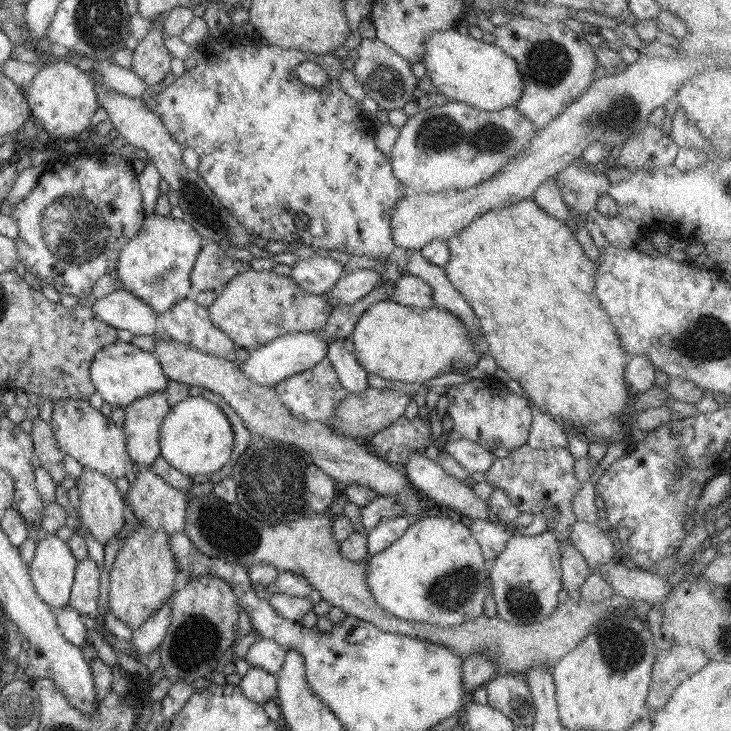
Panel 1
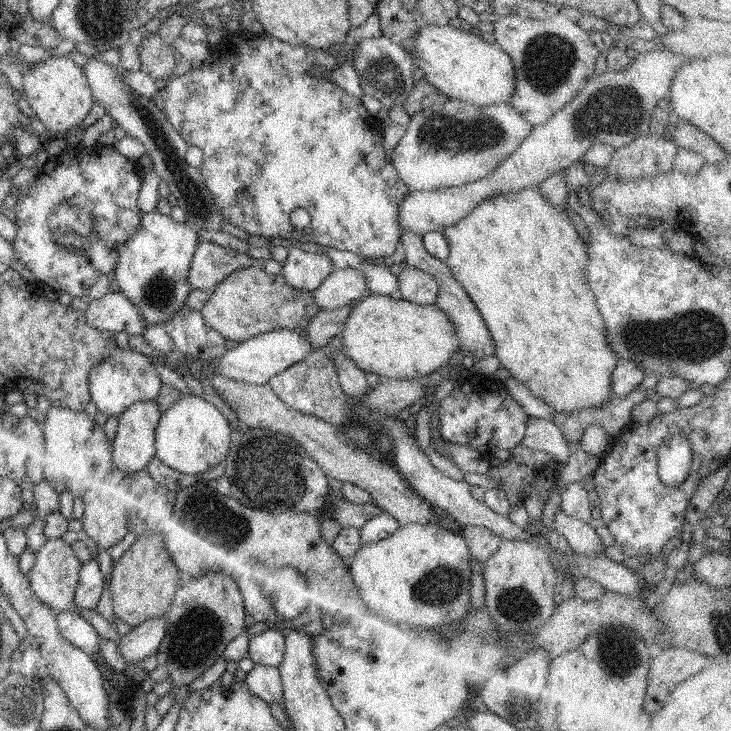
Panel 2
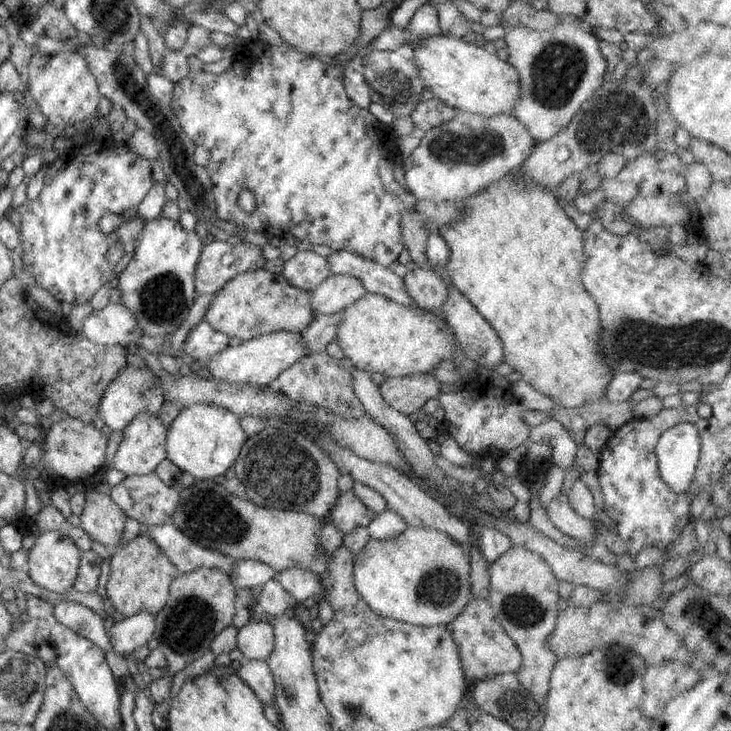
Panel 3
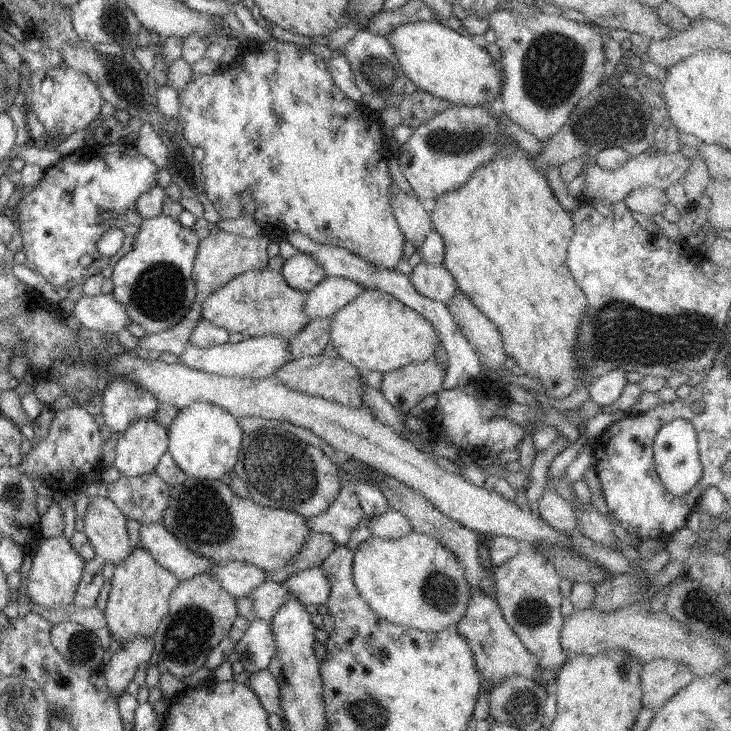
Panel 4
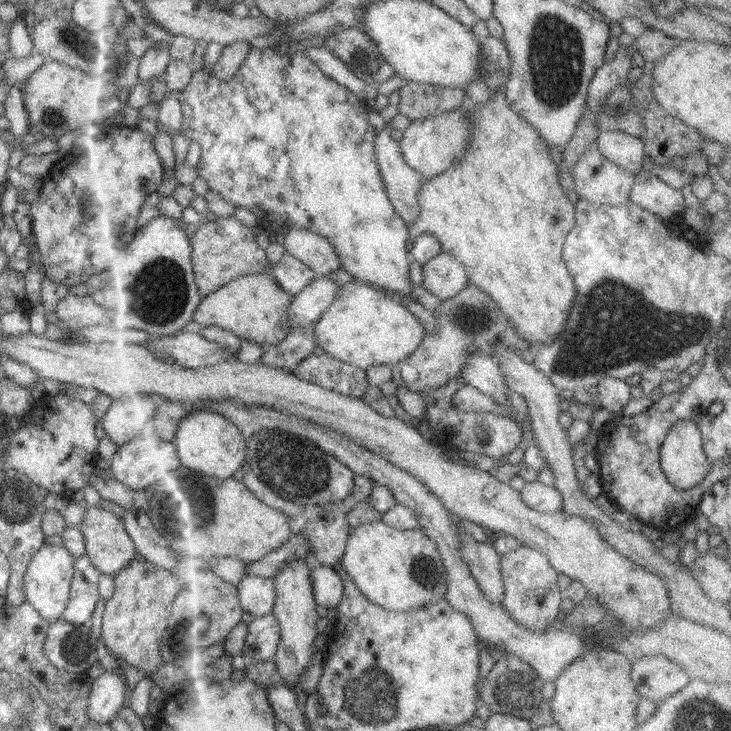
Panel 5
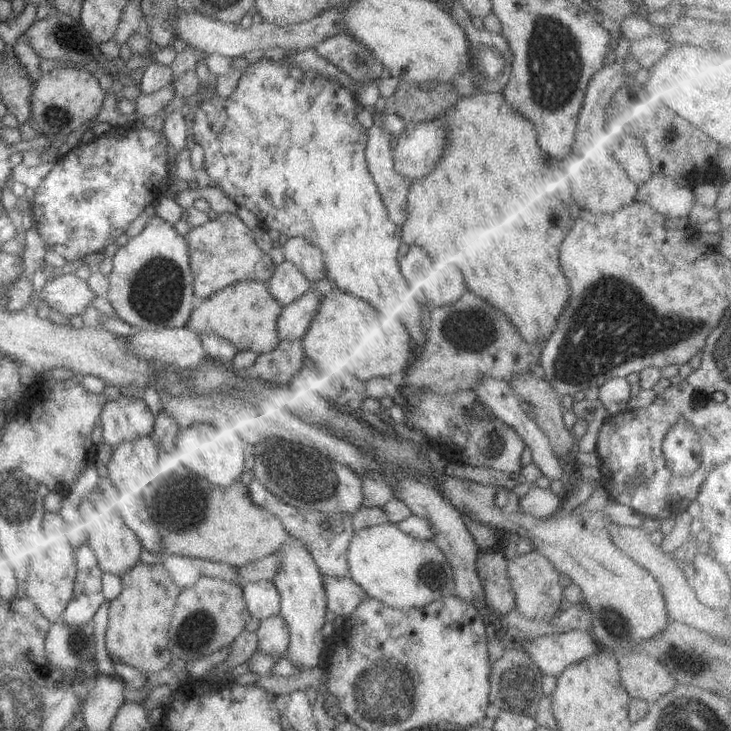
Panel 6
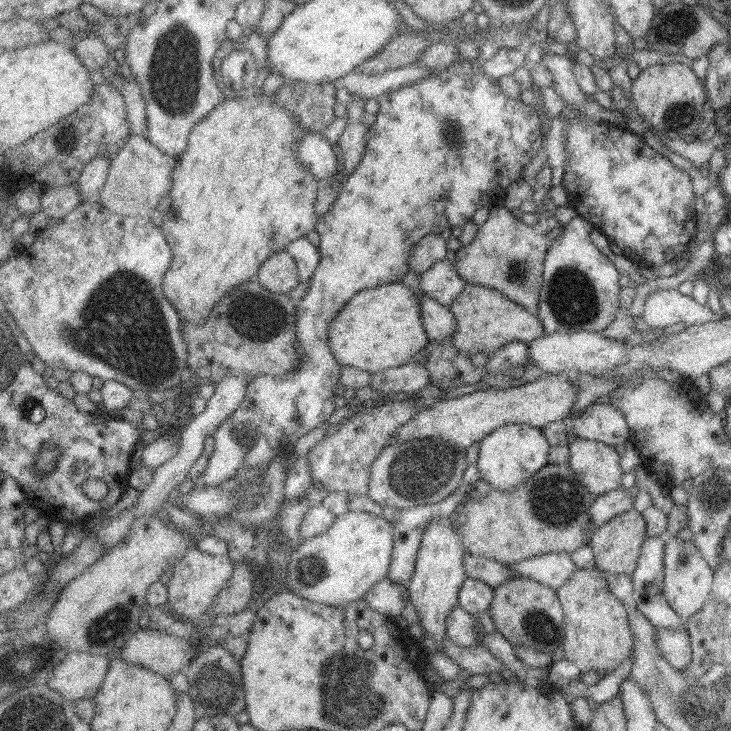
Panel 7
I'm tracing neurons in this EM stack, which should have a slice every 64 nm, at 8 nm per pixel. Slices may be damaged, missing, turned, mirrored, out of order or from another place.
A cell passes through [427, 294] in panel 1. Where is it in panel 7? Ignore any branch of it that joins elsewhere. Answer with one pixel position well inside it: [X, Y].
[279, 275]

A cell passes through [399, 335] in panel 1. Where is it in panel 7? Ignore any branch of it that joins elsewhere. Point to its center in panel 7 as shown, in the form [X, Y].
[381, 327]

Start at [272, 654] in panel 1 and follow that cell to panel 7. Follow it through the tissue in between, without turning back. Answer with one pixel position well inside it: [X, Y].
[461, 627]

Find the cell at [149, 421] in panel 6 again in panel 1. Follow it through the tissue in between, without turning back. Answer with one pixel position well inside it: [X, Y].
[123, 371]

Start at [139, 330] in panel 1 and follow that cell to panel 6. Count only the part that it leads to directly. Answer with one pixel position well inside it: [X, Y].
[69, 295]

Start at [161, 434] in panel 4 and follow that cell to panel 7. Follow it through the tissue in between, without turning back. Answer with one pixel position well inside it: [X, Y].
[598, 465]

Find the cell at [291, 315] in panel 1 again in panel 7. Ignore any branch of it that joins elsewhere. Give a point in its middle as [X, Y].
[487, 321]

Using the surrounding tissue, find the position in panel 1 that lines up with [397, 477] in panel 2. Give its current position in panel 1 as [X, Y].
[405, 476]

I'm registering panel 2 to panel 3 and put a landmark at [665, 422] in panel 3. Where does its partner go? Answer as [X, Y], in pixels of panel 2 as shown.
[660, 424]

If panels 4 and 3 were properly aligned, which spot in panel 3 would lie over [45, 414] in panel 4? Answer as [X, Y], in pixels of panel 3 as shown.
[45, 423]

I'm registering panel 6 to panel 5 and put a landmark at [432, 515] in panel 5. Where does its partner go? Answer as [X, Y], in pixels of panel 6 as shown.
[443, 525]

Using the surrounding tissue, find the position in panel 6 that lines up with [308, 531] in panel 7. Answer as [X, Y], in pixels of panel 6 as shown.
[432, 537]

